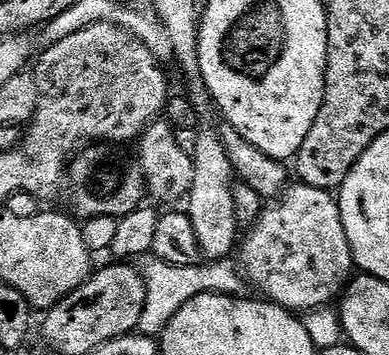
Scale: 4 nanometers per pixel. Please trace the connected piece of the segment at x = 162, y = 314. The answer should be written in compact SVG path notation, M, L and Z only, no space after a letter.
M150 255L142 263L140 272L144 279L146 298L137 332L143 337L157 338L161 335L168 327L172 315L176 315L176 311L180 311L180 307L184 307L184 303L188 303L188 299L196 299L196 295L219 293L229 297L245 297L248 293L248 282L242 276L241 268L230 259L206 261L197 265L173 265Z

